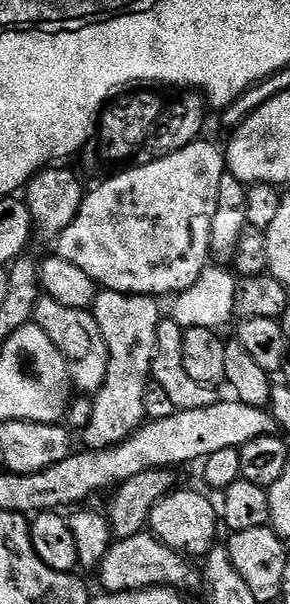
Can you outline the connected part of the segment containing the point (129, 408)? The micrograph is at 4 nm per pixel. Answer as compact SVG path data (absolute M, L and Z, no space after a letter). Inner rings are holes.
M102 289L94 298L92 312L104 335L104 343L108 343L110 367L104 387L93 394L92 419L88 419L86 428L80 433L86 440L87 450L119 445L147 420L144 391L152 380L150 364L156 351L156 327L160 320L158 305L155 298L145 297L142 293L117 293L111 289Z

